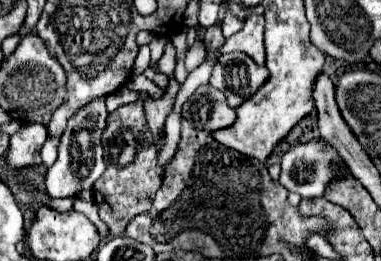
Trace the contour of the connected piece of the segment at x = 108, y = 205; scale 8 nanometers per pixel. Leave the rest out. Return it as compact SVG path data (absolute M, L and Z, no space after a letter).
M140 100L118 108L106 120L106 130L102 134L106 172L94 184L94 202L98 204L100 218L108 224L112 236L124 234L134 216L146 214L152 208L154 194L162 184L164 168L158 166L158 150L154 144L146 144L142 136L146 126L148 124Z

